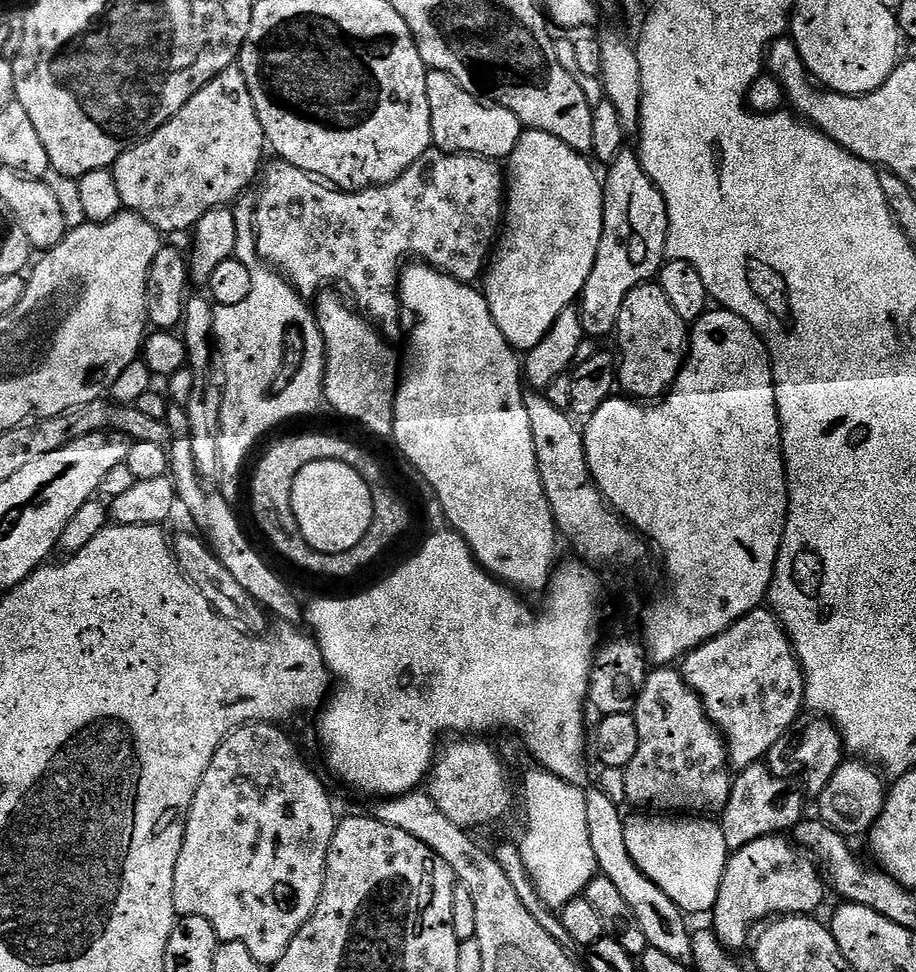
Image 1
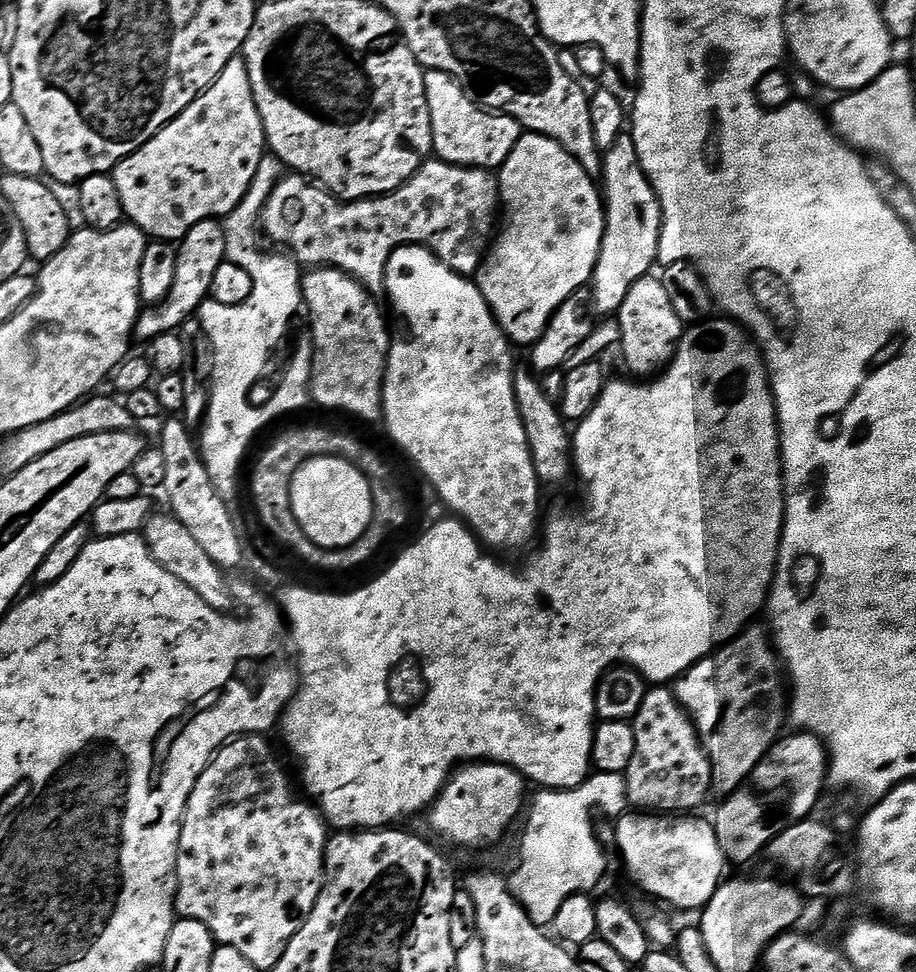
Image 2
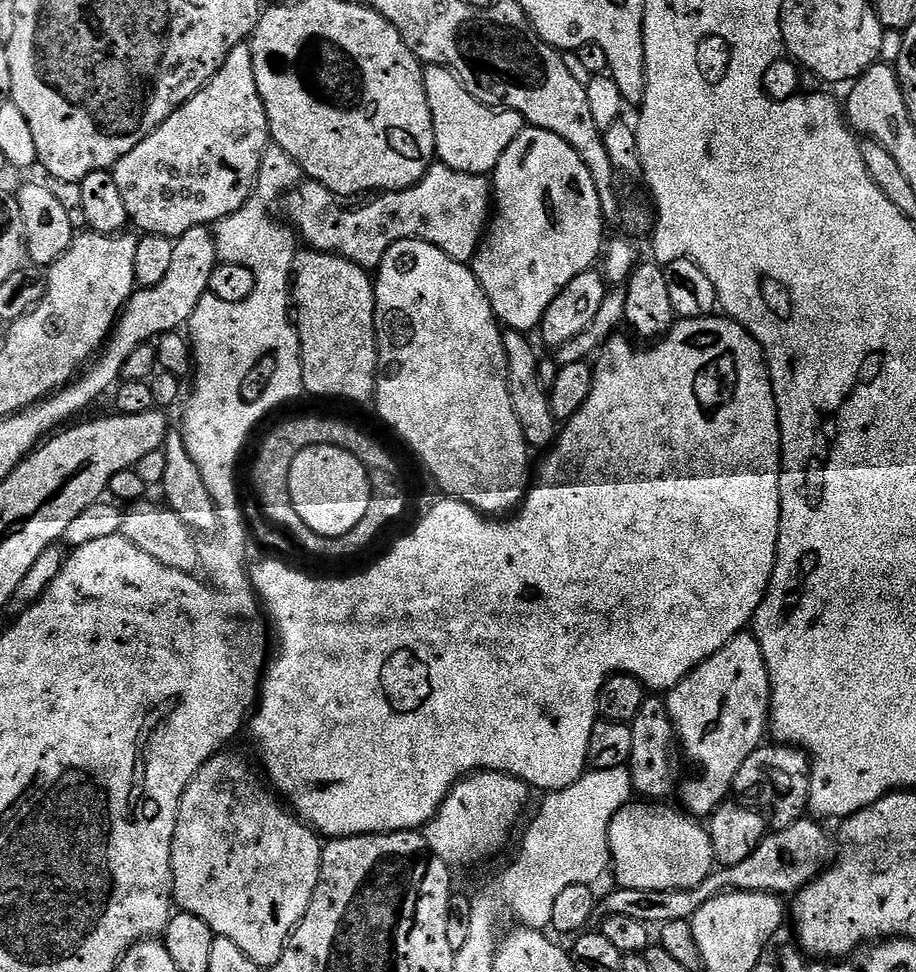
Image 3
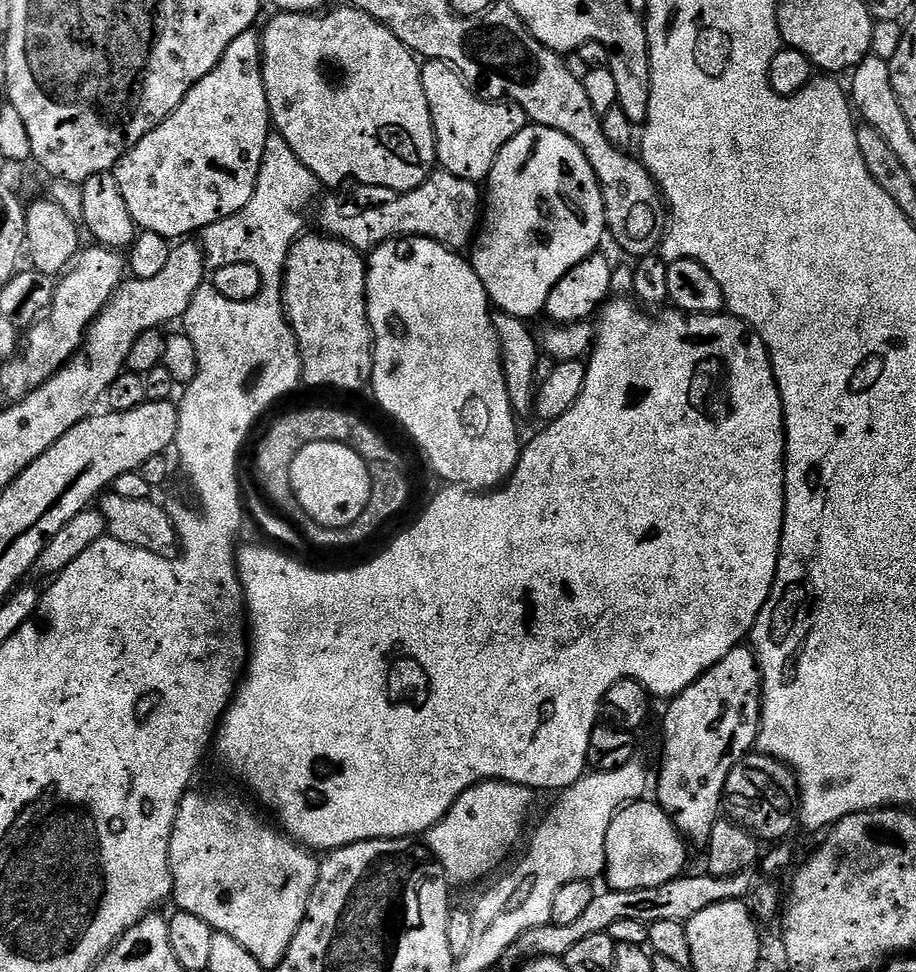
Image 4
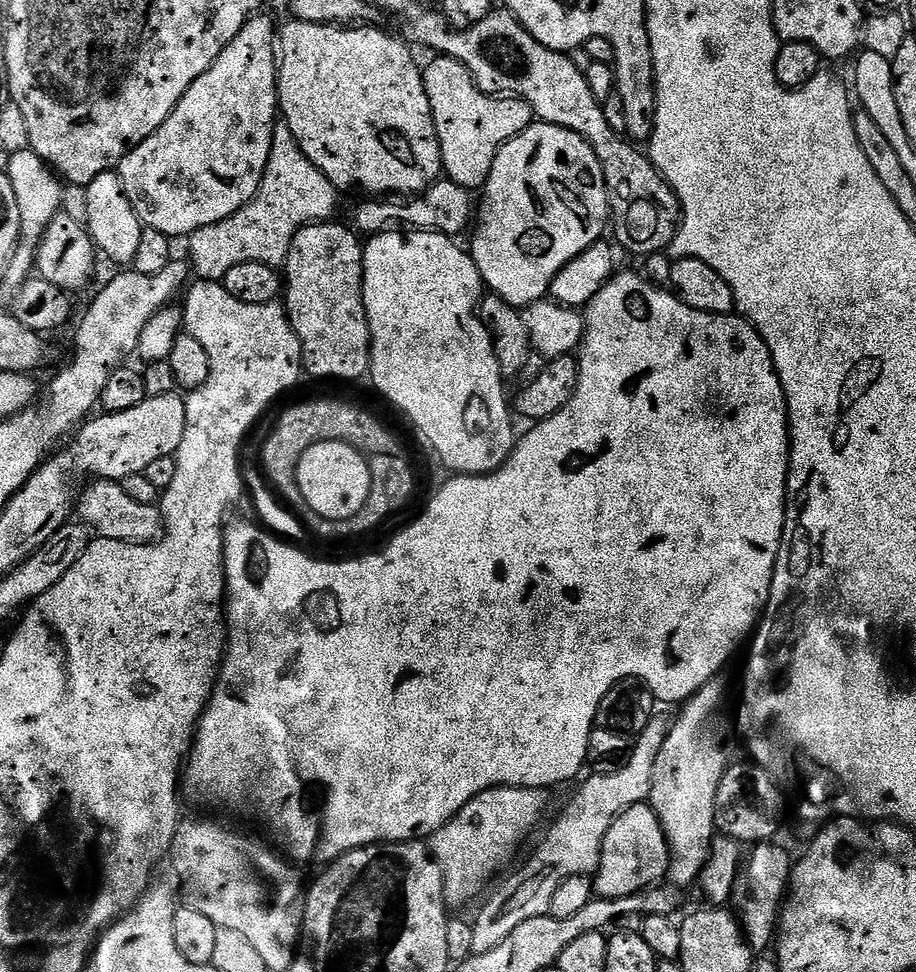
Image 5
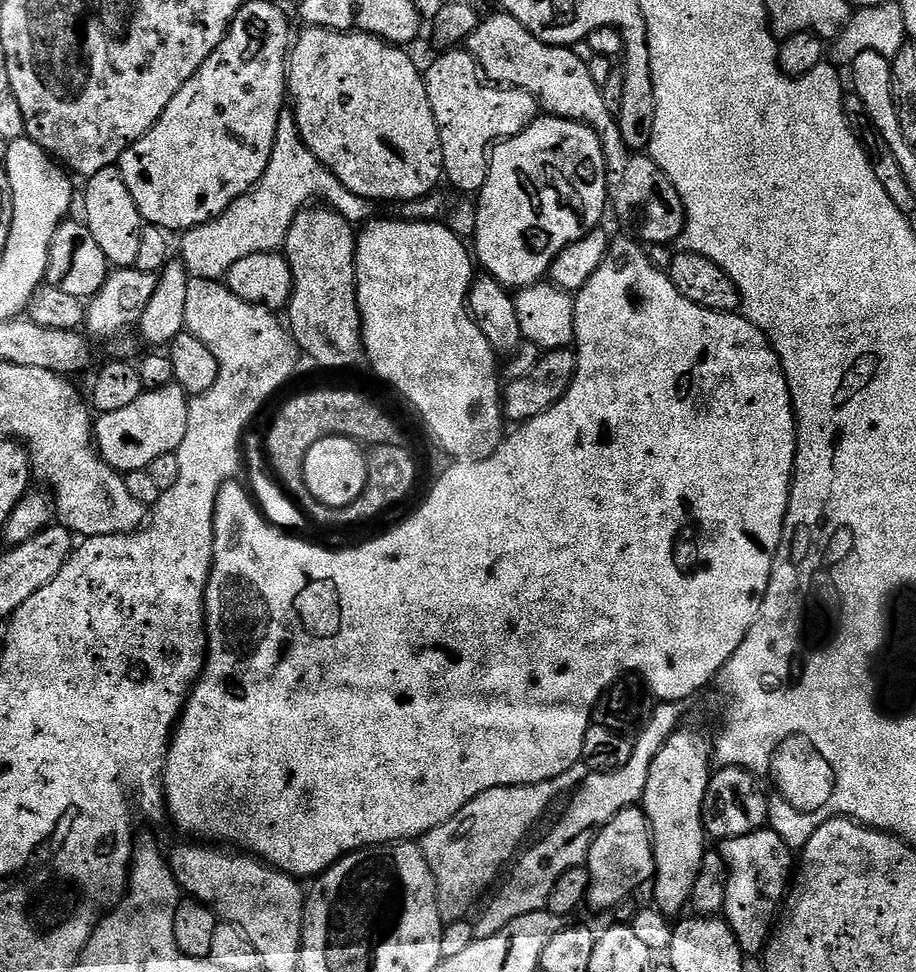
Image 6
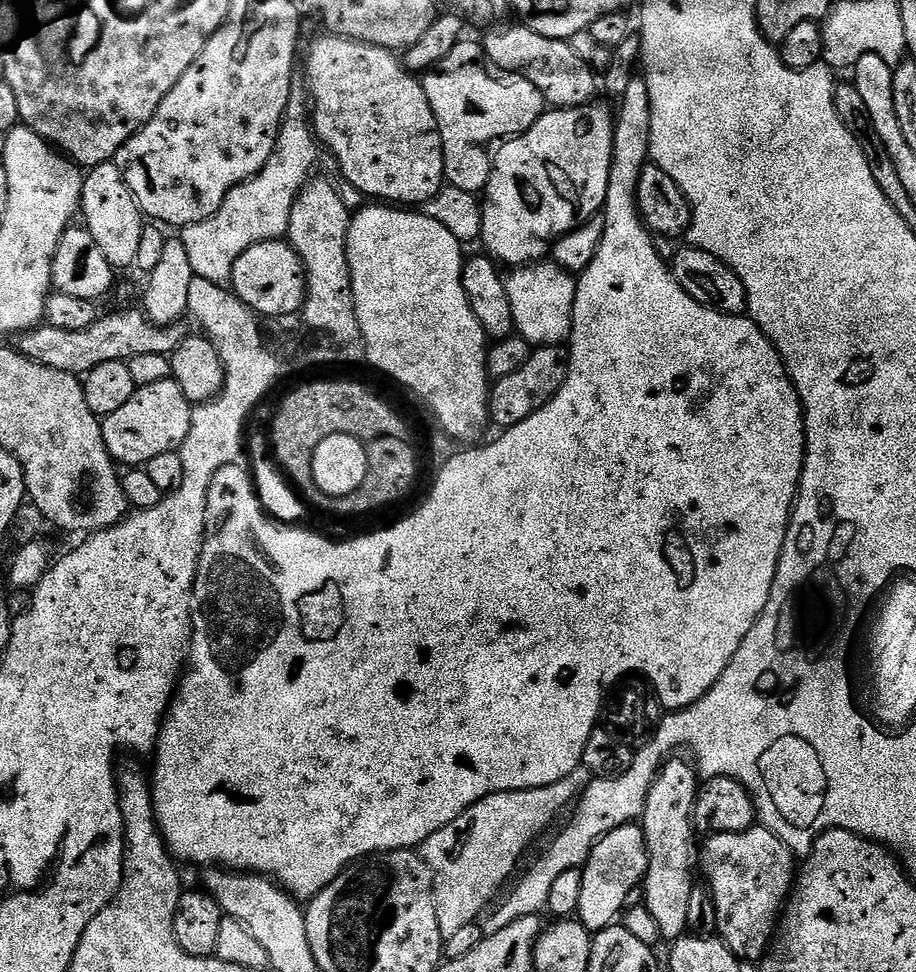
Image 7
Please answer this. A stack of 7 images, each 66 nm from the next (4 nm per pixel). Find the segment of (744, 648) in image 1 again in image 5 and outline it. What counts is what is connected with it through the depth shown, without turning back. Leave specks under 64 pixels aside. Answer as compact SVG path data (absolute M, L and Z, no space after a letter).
M720 678L712 680L684 701L679 709L680 717L671 721L666 742L662 742L658 758L654 758L654 770L648 779L647 803L651 804L668 843L666 880L669 885L681 890L687 890L691 884L695 885L699 881L706 866L706 858L710 858L712 853L712 841L718 835L714 822L714 798L718 794L718 782L722 782L730 763L728 747L732 744L732 700L722 681Z

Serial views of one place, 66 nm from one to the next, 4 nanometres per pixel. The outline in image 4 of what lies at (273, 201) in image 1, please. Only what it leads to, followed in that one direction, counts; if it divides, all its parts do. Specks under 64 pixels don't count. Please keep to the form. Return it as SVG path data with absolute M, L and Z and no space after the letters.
M443 170L433 171L422 186L409 192L393 195L385 204L376 204L373 208L364 208L353 216L344 216L336 200L321 203L320 224L327 235L336 240L345 240L352 248L362 254L371 253L372 249L393 238L425 236L445 244L453 250L464 250L473 243L482 220L482 192L477 181L458 178Z

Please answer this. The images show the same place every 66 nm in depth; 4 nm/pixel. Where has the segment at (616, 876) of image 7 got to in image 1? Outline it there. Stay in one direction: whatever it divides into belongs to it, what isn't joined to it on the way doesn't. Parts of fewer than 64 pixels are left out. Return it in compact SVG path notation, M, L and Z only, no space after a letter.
M632 814L624 820L626 849L639 871L658 886L684 914L711 913L722 886L730 849L712 818L677 818L672 814Z

